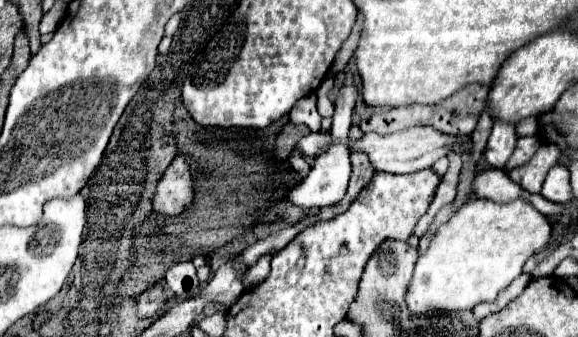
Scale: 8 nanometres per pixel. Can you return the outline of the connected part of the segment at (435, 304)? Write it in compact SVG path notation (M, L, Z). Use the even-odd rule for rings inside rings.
M522 197L508 203L494 203L490 199L474 199L456 211L446 225L434 235L430 249L424 257L416 261L414 279L410 283L406 301L414 315L428 311L458 311L472 309L482 301L494 301L496 295L506 289L520 273L526 259L538 253L552 235L552 223L546 215L534 209L532 203L522 201Z

